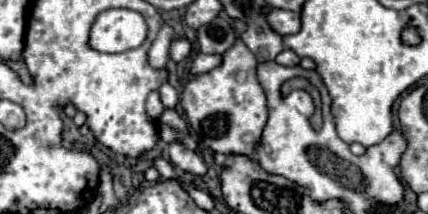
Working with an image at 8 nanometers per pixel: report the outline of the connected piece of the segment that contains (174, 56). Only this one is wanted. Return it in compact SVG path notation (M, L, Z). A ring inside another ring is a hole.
M174 39L170 45L170 59L174 63L180 63L182 59L186 59L190 53L190 43L188 39Z

